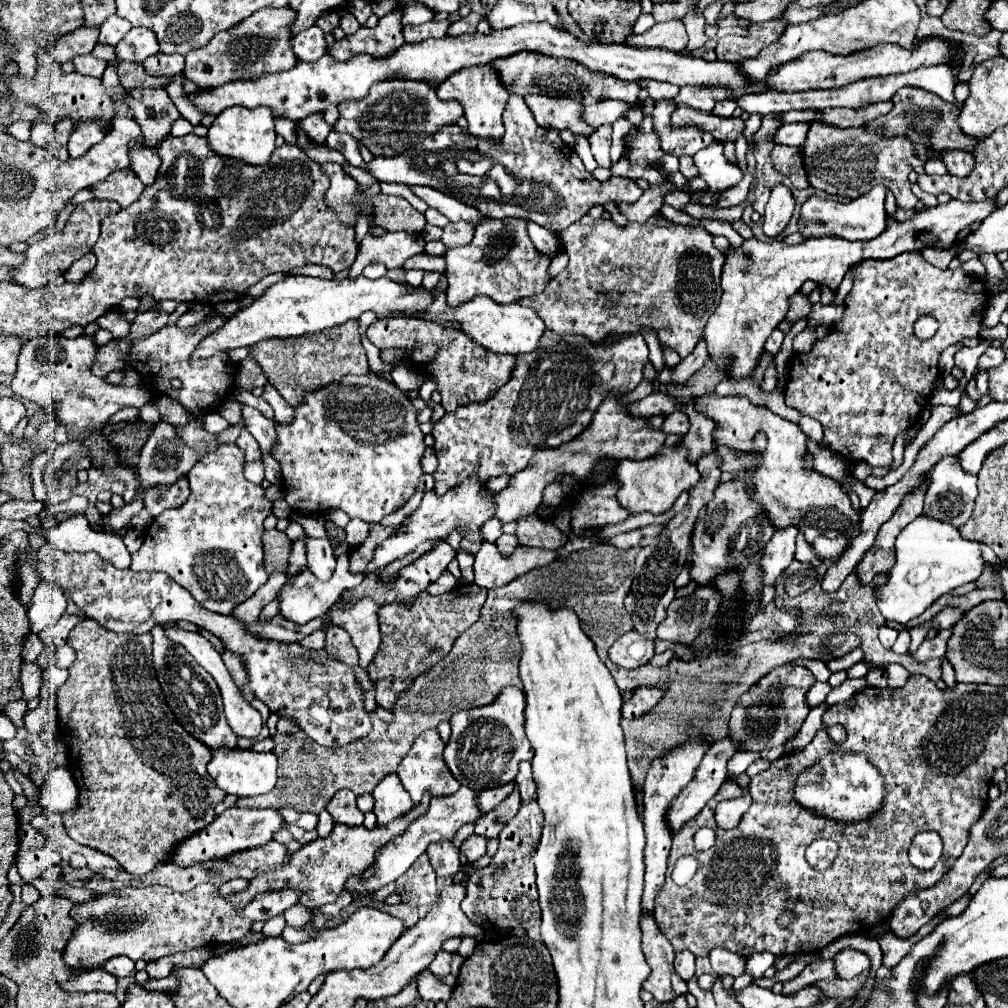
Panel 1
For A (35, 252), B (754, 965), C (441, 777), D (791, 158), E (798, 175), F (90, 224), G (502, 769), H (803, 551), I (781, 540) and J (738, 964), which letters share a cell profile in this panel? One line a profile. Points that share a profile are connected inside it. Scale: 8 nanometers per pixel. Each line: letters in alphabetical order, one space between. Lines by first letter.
A F
B
C
D E
G
H
I
J

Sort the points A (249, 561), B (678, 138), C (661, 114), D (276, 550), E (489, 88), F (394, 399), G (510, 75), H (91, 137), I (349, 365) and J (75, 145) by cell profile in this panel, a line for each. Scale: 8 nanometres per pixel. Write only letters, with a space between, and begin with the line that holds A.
A
B C
D
E
F
G
H J
I

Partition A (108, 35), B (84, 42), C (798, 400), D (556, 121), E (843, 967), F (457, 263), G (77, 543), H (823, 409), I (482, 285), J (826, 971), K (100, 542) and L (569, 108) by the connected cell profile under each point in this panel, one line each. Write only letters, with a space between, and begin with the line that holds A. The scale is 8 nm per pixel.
A
B
C H
D L
E
F I
G K
J

